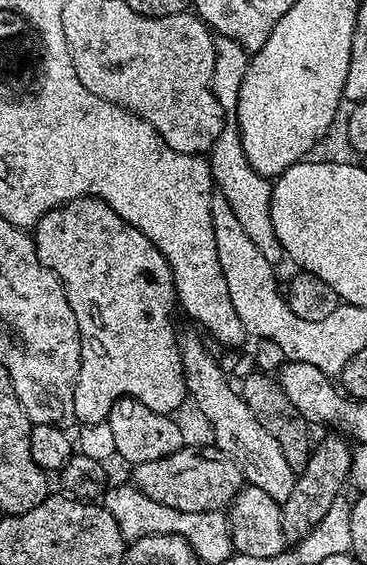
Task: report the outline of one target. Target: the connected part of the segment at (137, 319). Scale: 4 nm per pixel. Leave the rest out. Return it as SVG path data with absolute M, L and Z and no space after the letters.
M77 198L52 208L32 227L32 237L40 264L52 271L66 289L80 328L82 363L74 389L74 418L82 426L106 422L118 398L135 398L140 404L148 404L152 412L173 415L188 395L174 330L176 291L170 265L160 248L98 198Z

